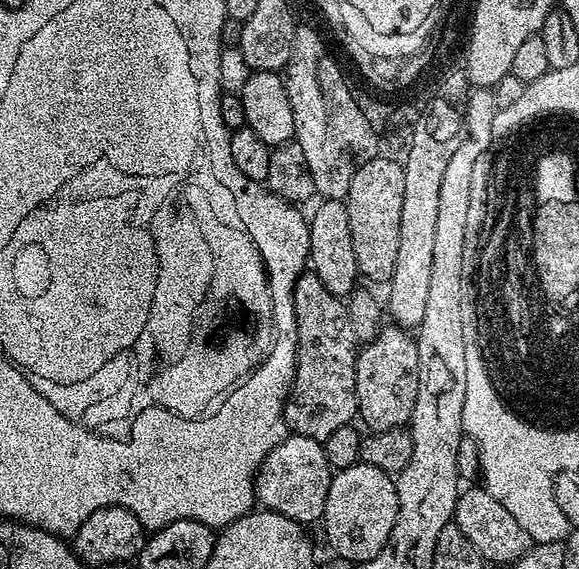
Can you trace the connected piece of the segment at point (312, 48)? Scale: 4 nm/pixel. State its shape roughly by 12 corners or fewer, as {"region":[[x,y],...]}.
{"region":[[316,32],[284,75],[316,193],[344,200],[374,158]]}

